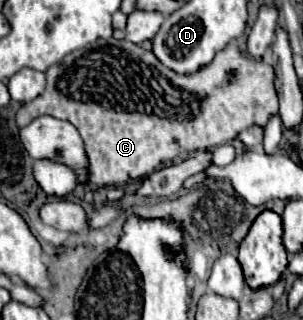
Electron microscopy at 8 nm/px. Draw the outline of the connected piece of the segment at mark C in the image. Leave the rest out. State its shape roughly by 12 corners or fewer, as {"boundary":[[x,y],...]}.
{"boundary":[[129,41],[47,69],[17,111],[81,135],[89,187],[265,127],[273,67],[195,73]]}

